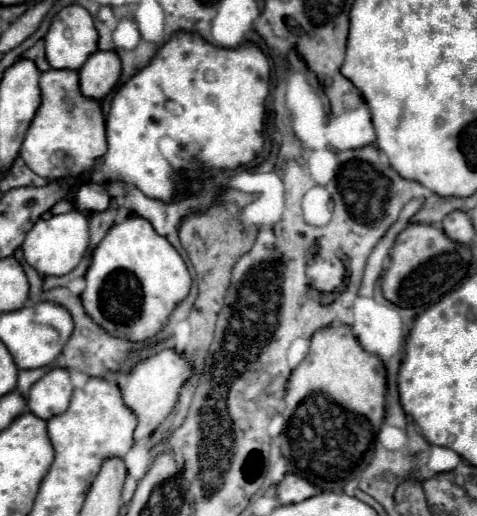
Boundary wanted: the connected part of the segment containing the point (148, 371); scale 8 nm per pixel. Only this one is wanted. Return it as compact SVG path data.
M162 350L156 356L142 360L140 364L136 364L130 374L126 376L126 380L122 382L122 398L128 404L128 408L132 408L134 416L138 418L138 426L134 430L134 442L150 436L172 412L174 404L176 404L176 396L180 394L180 386L192 376L192 368L186 362L186 358L182 354L176 354L174 350Z

